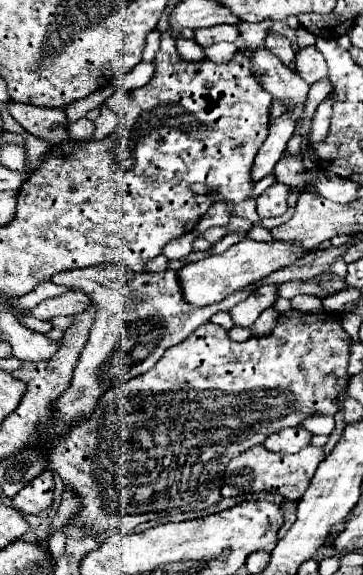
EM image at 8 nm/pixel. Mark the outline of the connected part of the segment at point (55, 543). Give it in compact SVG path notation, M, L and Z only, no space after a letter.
M67 529L57 531L57 533L49 539L47 547L49 547L49 553L53 555L53 559L59 559L59 557L63 555L63 549L65 549L65 539L67 539Z

